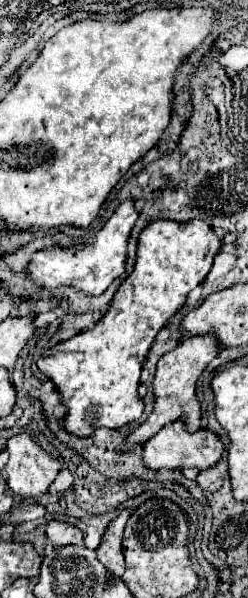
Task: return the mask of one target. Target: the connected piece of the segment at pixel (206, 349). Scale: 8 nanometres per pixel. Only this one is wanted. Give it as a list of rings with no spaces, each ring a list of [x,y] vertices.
[[[204,335],[204,337],[188,337],[188,339],[180,341],[176,345],[176,349],[172,349],[170,353],[160,357],[158,365],[156,365],[156,375],[154,375],[154,381],[152,381],[152,391],[154,391],[154,397],[156,397],[154,409],[148,415],[148,419],[142,425],[138,425],[126,437],[124,445],[120,449],[116,449],[116,451],[126,453],[128,449],[134,449],[136,445],[146,443],[164,425],[174,423],[174,421],[184,421],[188,433],[200,429],[202,409],[200,409],[200,403],[196,401],[196,381],[198,381],[200,373],[204,371],[204,367],[216,357],[216,353],[218,353],[218,347],[216,347],[216,341],[212,339],[212,335]]]

